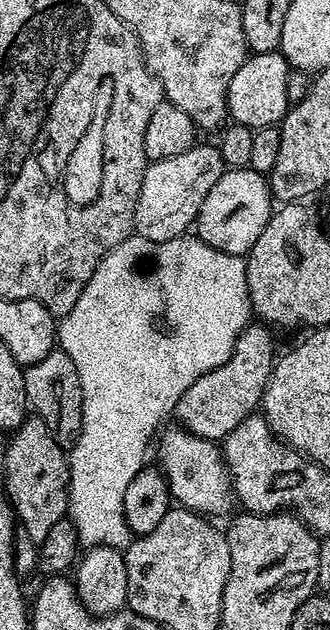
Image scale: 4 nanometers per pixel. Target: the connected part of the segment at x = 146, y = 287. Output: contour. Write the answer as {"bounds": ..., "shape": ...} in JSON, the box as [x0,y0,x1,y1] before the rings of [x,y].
{"bounds":[57,235,251,551],"shape":[[[131,235],[126,241],[115,246],[98,263],[87,287],[83,287],[83,295],[79,295],[79,303],[75,303],[75,307],[71,307],[68,315],[60,318],[57,327],[57,341],[62,351],[71,355],[71,363],[75,363],[75,371],[79,371],[79,383],[83,387],[83,427],[81,434],[77,436],[77,442],[71,446],[71,452],[68,454],[69,513],[73,526],[77,528],[82,546],[110,545],[111,548],[122,551],[128,549],[131,534],[123,515],[123,495],[127,491],[131,479],[135,479],[135,475],[139,475],[139,471],[146,464],[145,452],[149,449],[149,440],[152,439],[153,432],[155,432],[155,437],[158,430],[162,428],[161,420],[168,413],[170,416],[176,410],[183,391],[187,391],[187,387],[191,387],[191,383],[195,383],[195,379],[210,376],[214,371],[217,371],[220,365],[225,365],[228,361],[230,364],[241,332],[251,324],[245,262],[245,257],[236,257],[230,253],[219,251],[196,235],[176,237],[170,241],[149,241],[145,237]]]}

